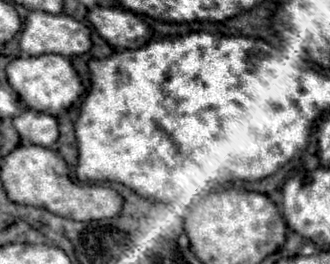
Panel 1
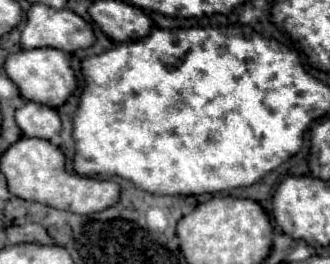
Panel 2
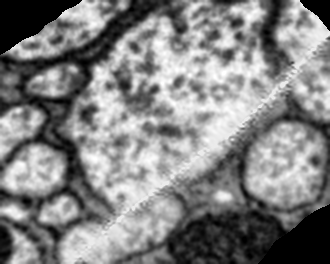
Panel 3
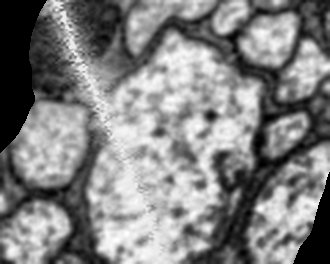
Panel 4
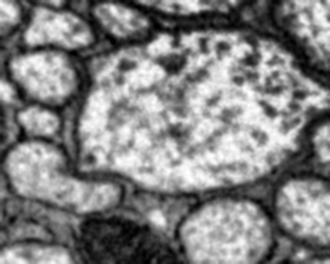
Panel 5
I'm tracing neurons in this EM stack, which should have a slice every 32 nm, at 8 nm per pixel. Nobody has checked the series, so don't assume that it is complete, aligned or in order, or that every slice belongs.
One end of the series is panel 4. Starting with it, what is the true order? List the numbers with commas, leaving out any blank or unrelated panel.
4, 2, 5, 3, 1

